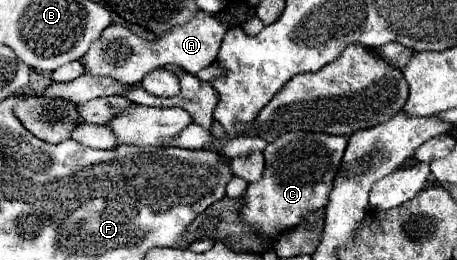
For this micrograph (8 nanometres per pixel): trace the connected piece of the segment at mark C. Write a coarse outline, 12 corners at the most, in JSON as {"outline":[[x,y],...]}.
{"outline":[[346,136],[264,148],[240,220],[276,240],[328,204]]}

